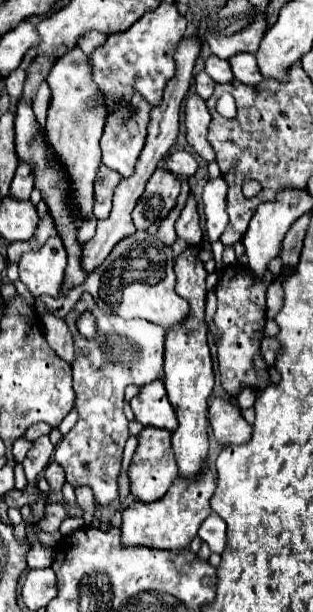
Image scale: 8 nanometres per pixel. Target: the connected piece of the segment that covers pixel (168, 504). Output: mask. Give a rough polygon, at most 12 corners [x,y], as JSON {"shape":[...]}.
{"shape":[[213,473],[123,509],[125,545],[185,549],[211,513]]}

